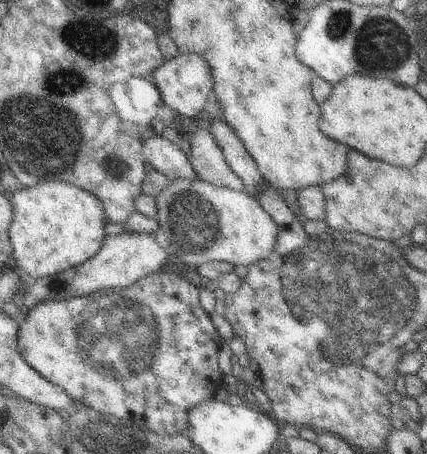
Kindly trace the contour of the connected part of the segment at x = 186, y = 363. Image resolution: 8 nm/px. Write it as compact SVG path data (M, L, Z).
M176 269L173 273L164 271L155 272L127 288L107 289L99 292L71 298L71 300L47 300L37 306L33 306L27 317L19 326L17 332L17 350L23 356L25 362L34 368L45 380L63 388L67 394L85 407L92 408L95 412L115 416L118 419L136 423L138 426L145 427L156 435L171 436L176 433L186 433L189 427L189 410L195 408L197 404L203 404L222 394L224 372L218 365L218 354L222 345L222 338L217 333L217 329L211 321L210 315L203 310L200 304L200 289L198 286L187 281L183 272Z

